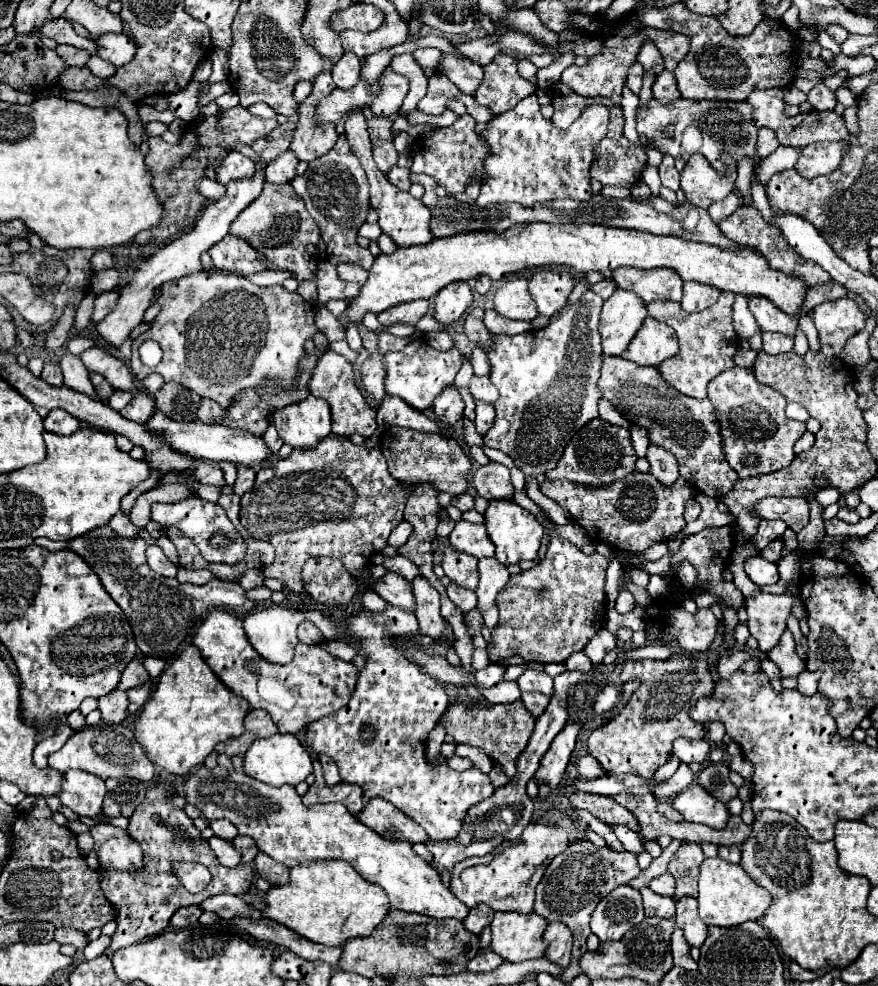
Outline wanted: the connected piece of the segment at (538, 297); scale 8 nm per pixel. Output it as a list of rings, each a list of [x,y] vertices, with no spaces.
[[[542,268],[532,274],[528,290],[538,306],[538,312],[544,316],[552,316],[560,312],[560,308],[566,304],[574,286],[576,286],[576,280],[568,270]]]

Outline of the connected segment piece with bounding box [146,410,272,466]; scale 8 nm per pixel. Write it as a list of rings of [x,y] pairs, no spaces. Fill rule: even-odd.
[[[156,410],[156,418],[146,422],[152,430],[162,432],[164,438],[168,440],[168,444],[172,444],[174,450],[190,454],[192,458],[198,460],[212,460],[212,462],[234,462],[240,466],[258,466],[260,462],[268,460],[272,456],[272,450],[266,446],[262,436],[254,436],[246,430],[238,430],[238,428],[228,428],[228,426],[220,426],[220,424],[202,424],[202,422],[174,422],[164,418],[164,414],[160,414]]]

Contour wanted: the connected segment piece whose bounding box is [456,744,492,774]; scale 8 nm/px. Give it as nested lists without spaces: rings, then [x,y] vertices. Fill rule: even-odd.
[[[456,744],[456,756],[470,758],[474,762],[474,766],[486,774],[492,770],[492,758],[488,758],[488,754],[482,748],[468,746],[468,744]]]

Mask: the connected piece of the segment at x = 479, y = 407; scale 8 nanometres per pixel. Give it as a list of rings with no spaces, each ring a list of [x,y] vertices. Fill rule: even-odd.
[[[476,402],[476,420],[474,420],[474,424],[476,424],[476,432],[480,436],[484,436],[488,432],[488,428],[494,422],[494,416],[496,416],[496,412],[494,412],[494,406],[492,404]]]

